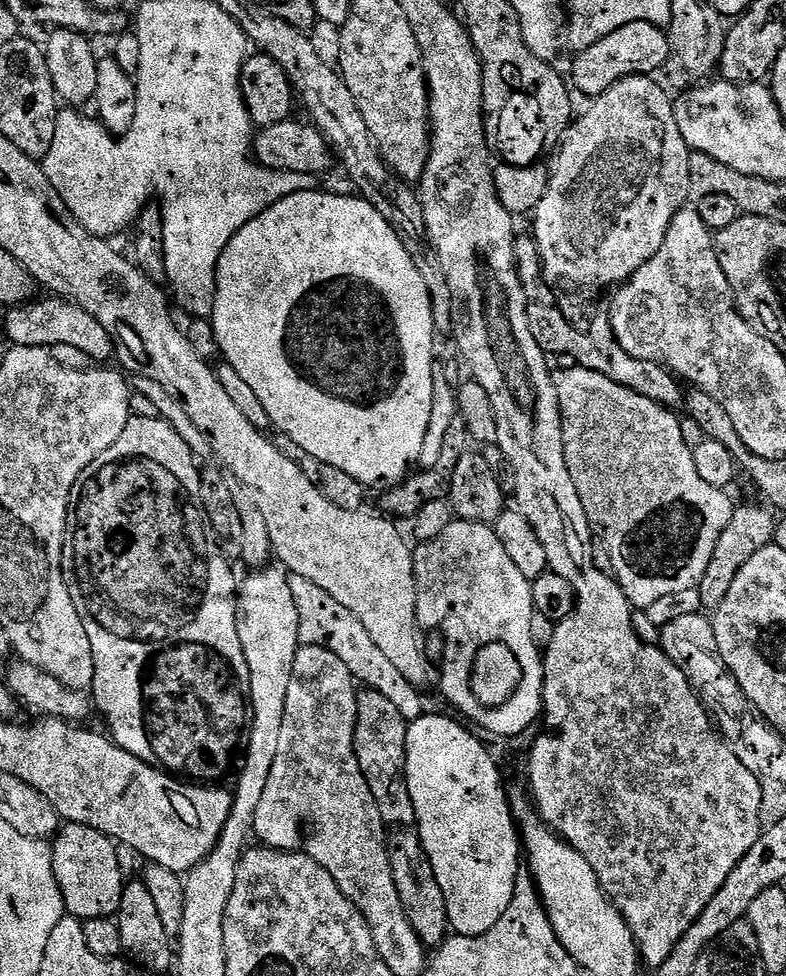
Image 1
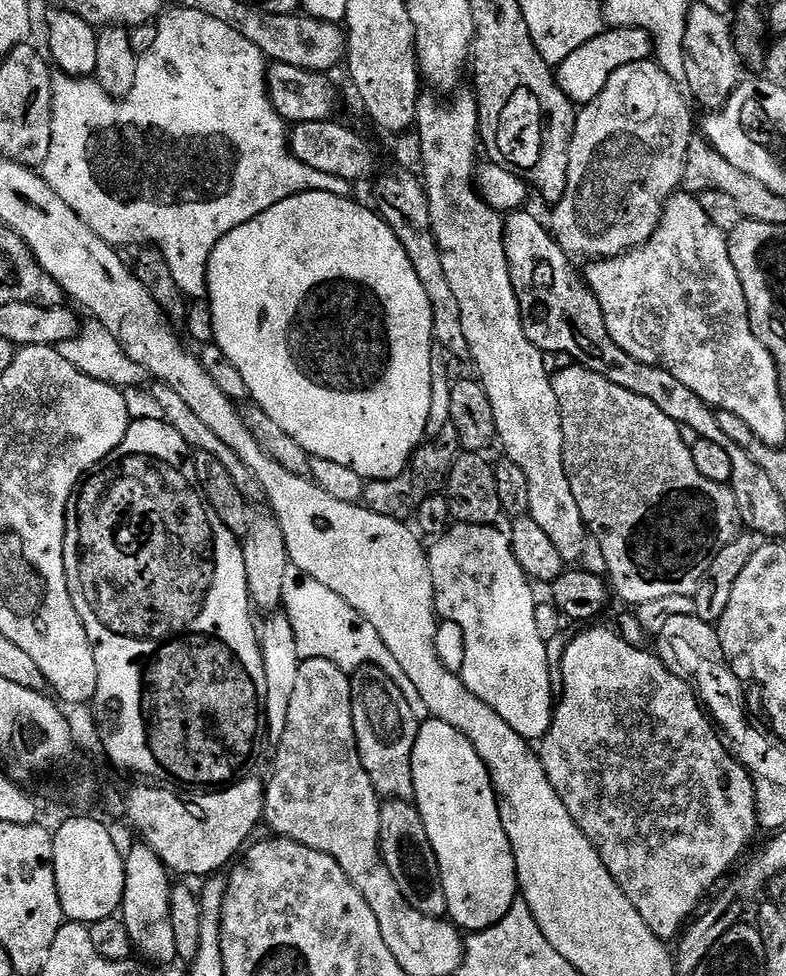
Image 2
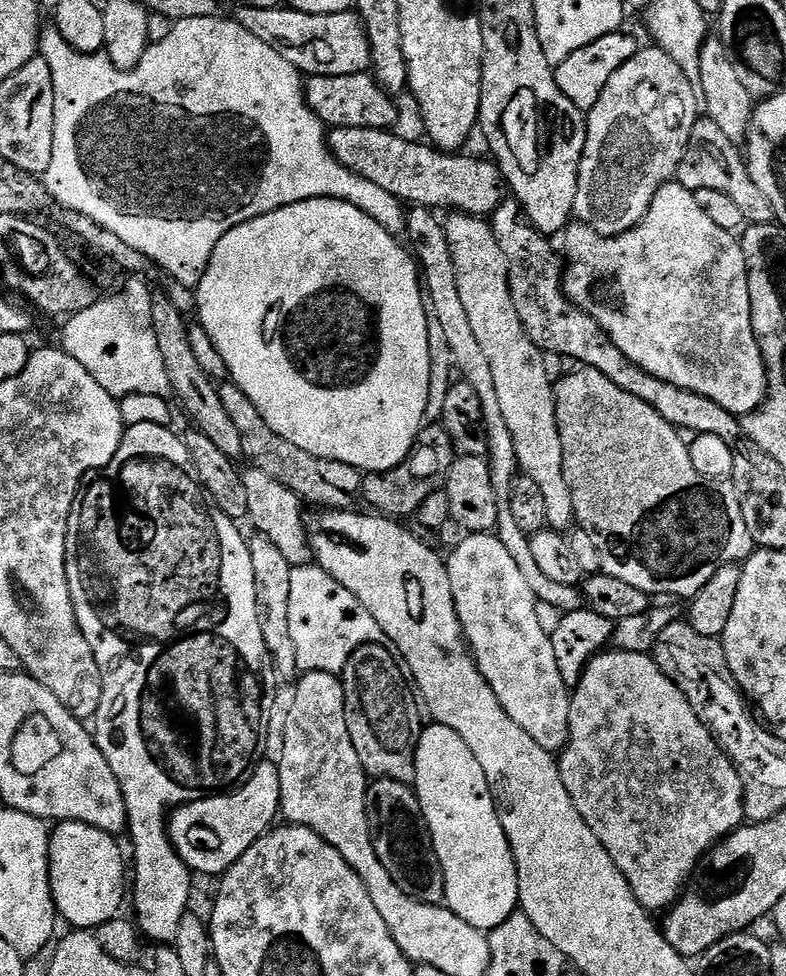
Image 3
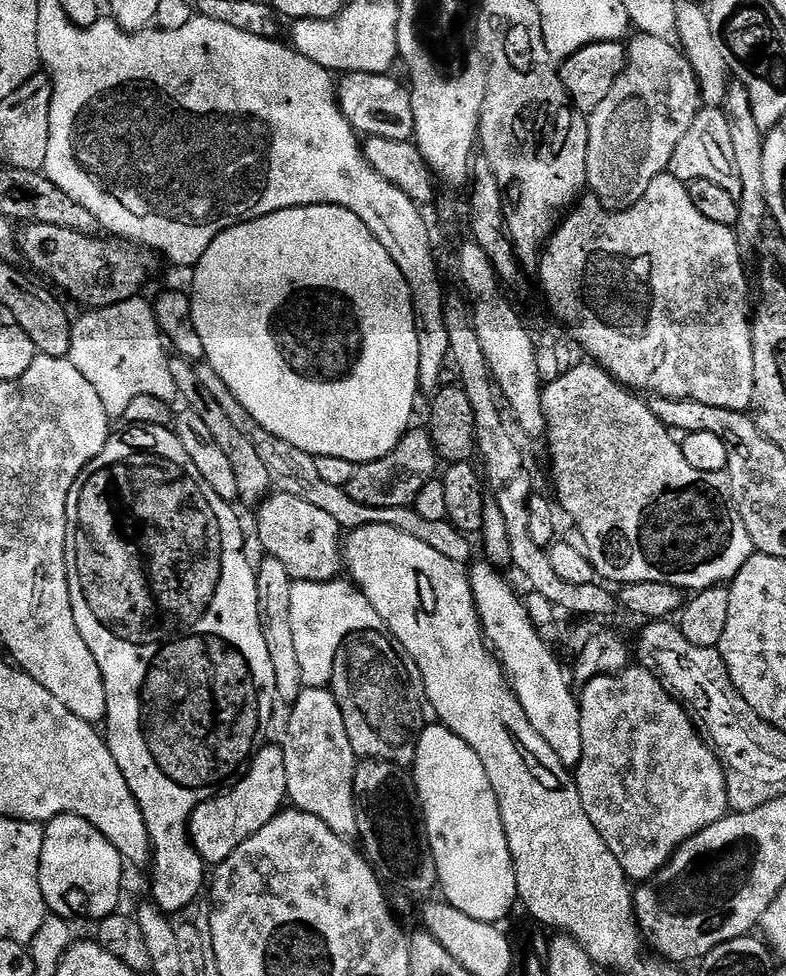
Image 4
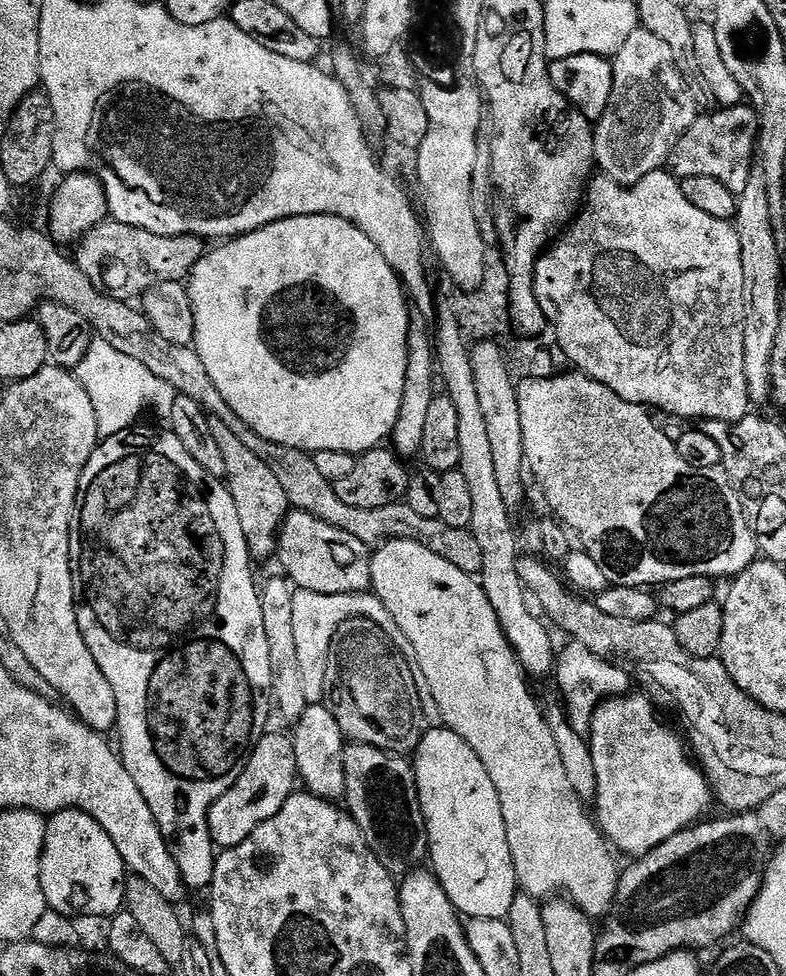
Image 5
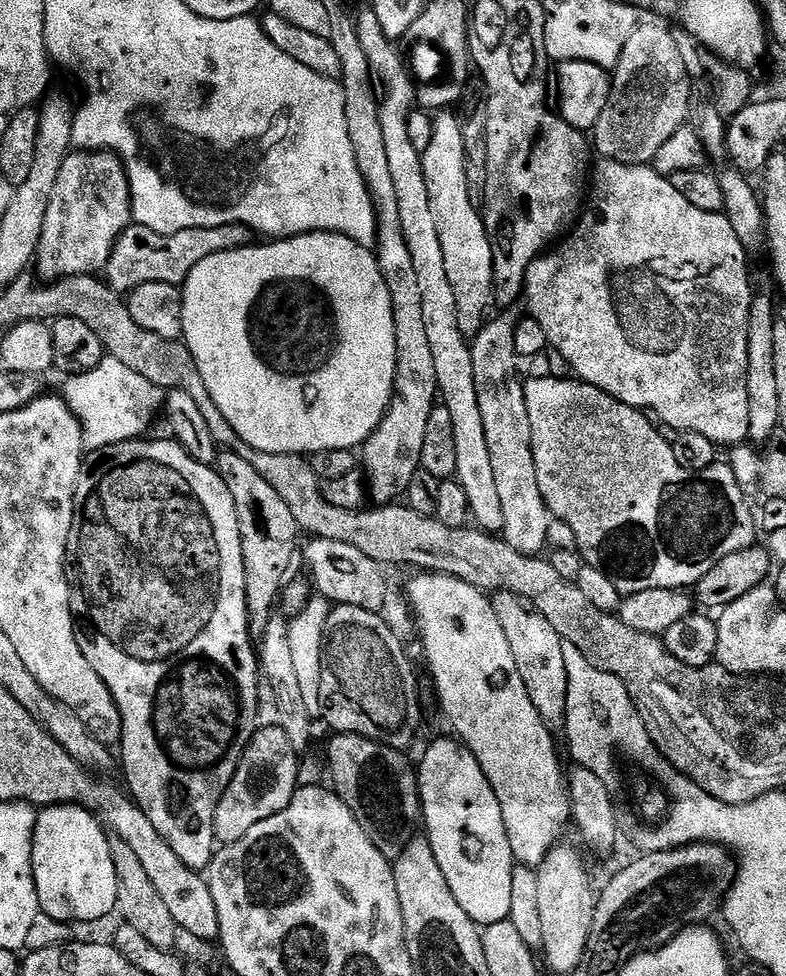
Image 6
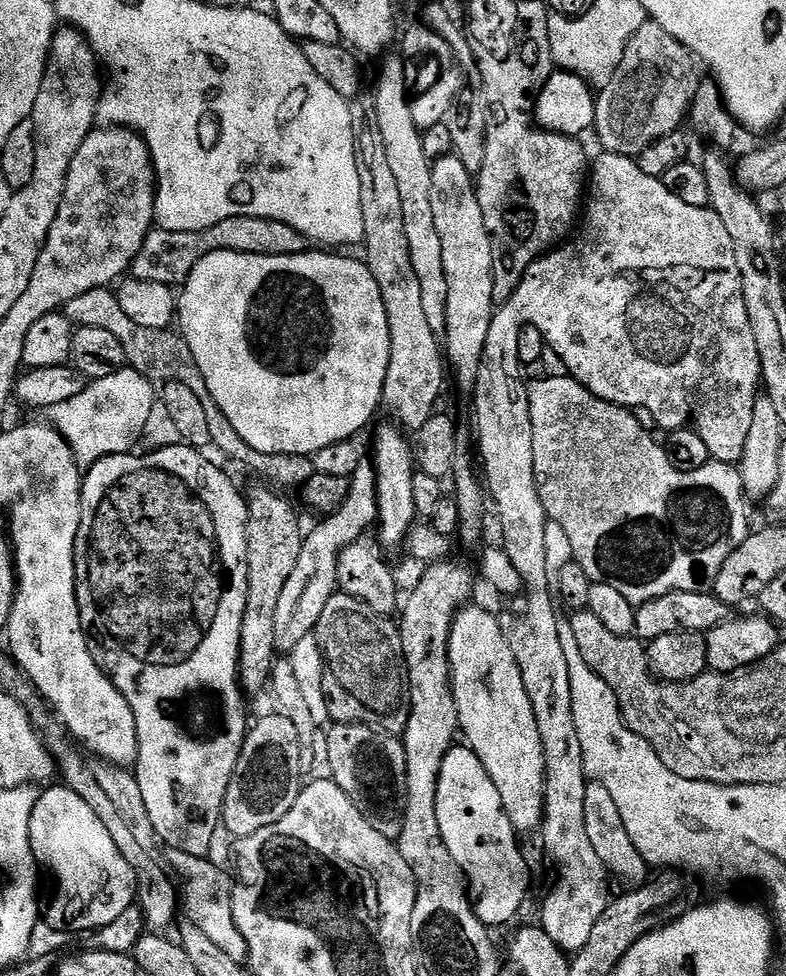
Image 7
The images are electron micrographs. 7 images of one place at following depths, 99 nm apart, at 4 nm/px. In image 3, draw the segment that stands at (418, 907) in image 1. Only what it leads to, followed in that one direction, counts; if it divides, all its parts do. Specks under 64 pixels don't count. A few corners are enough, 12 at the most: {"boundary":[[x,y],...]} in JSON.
{"boundary":[[373,779],[366,814],[398,890],[443,905],[444,875],[409,785]]}

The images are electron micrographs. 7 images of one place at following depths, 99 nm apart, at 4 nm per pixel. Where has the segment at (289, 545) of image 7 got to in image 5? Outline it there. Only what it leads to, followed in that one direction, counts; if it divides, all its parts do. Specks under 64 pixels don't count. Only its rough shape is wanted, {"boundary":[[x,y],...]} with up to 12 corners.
{"boundary":[[218,418],[230,498],[253,561],[277,555],[282,482]]}

